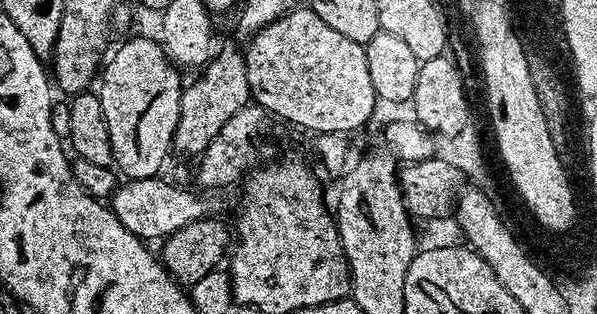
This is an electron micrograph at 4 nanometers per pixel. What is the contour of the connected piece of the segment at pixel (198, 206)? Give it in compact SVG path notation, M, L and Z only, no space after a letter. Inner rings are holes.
M162 178L126 179L119 182L108 200L109 210L113 211L120 225L124 225L124 229L128 229L128 233L132 233L137 239L163 241L189 222L207 218L211 214L209 194L199 193L197 190L185 191Z

